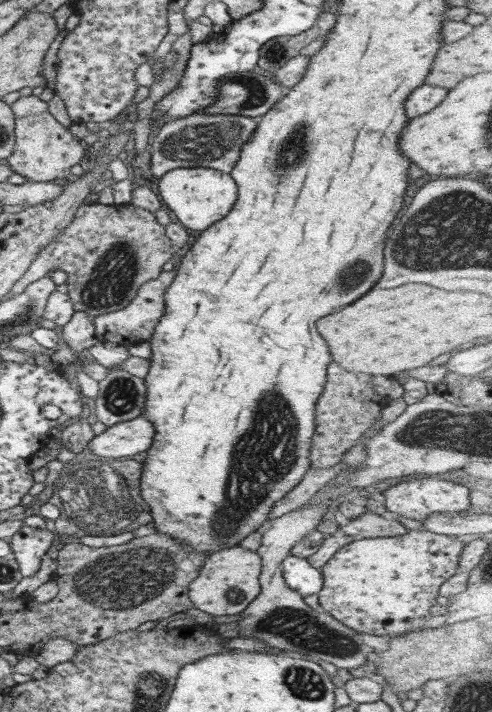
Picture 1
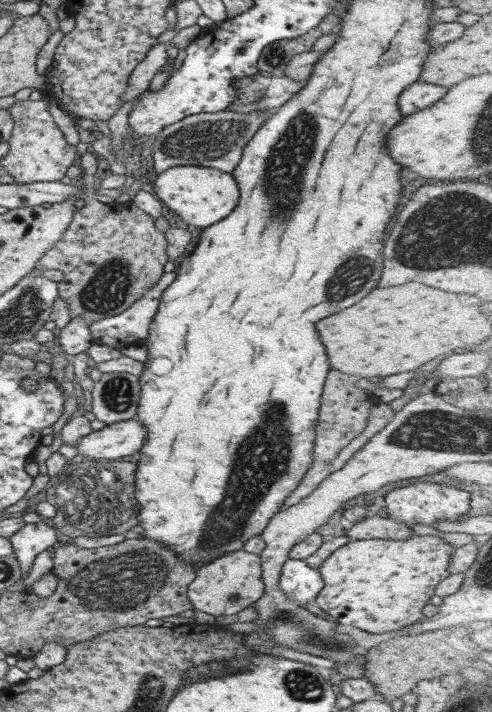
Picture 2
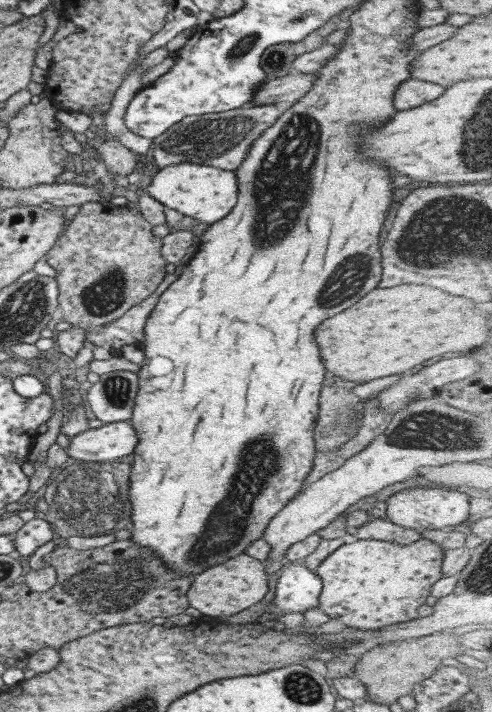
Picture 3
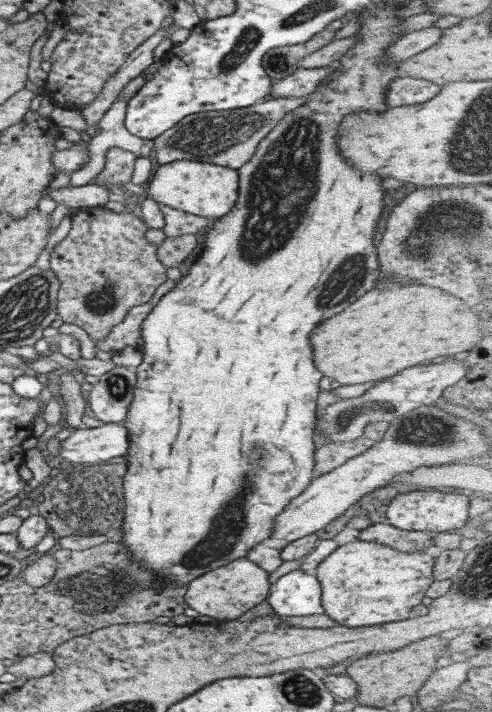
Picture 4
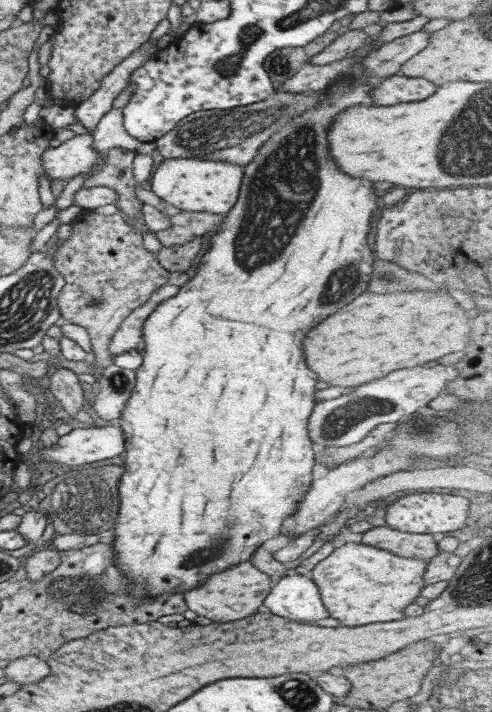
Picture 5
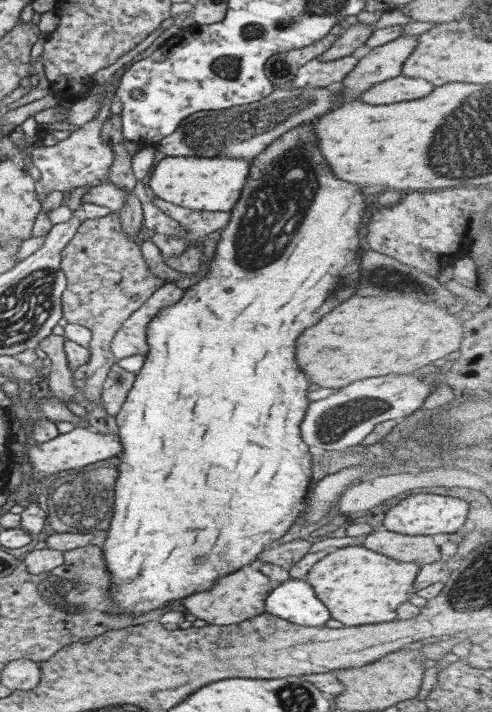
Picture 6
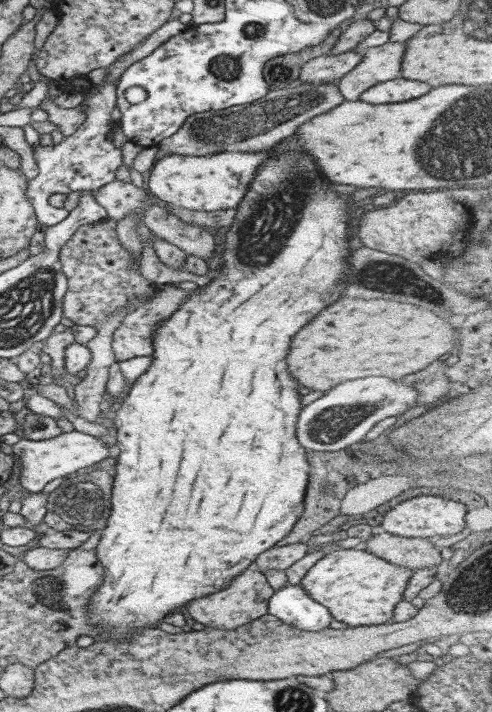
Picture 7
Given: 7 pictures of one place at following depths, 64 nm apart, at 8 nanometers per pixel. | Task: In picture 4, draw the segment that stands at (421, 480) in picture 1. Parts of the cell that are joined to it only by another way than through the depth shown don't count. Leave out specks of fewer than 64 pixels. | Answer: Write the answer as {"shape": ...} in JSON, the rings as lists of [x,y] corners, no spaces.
{"shape":[[[429,489],[429,491],[410,491],[398,494],[387,505],[387,521],[390,525],[409,531],[427,531],[432,535],[444,531],[454,530],[469,522],[468,496],[455,493],[440,492],[440,490]]]}

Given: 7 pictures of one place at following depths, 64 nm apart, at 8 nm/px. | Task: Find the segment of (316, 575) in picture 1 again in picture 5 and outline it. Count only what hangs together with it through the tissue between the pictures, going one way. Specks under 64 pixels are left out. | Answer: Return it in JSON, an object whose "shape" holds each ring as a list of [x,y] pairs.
{"shape":[[[290,572],[274,581],[263,609],[292,621],[319,621],[329,616],[317,585],[308,574]]]}

